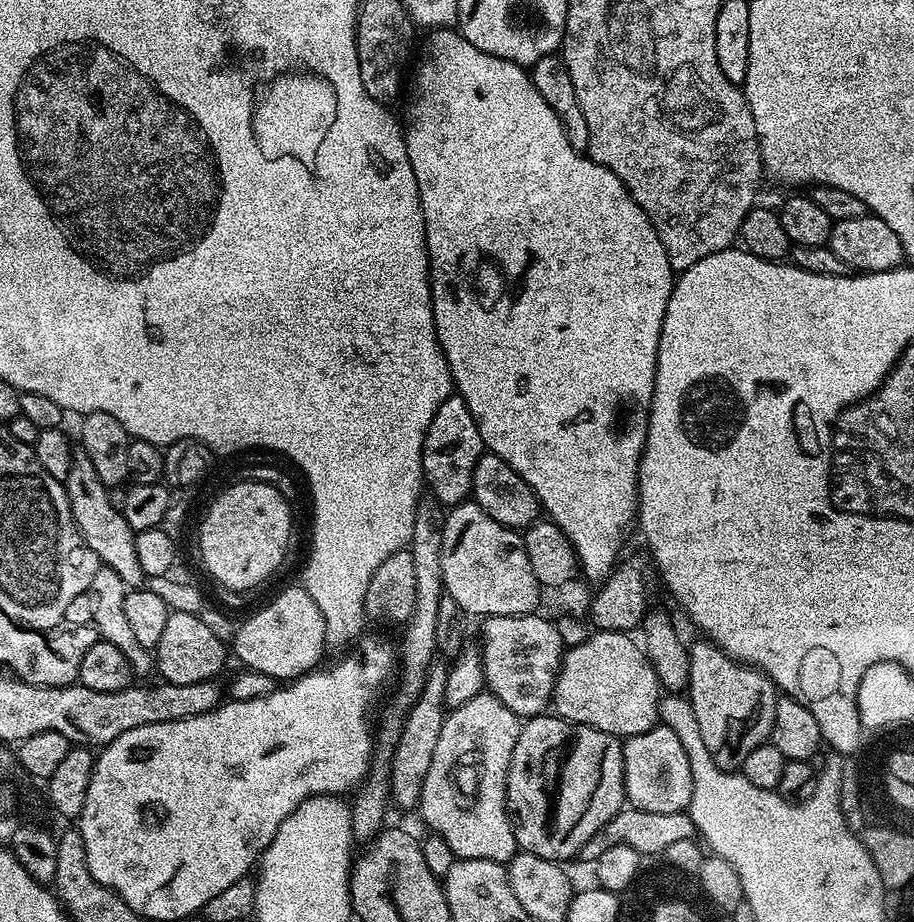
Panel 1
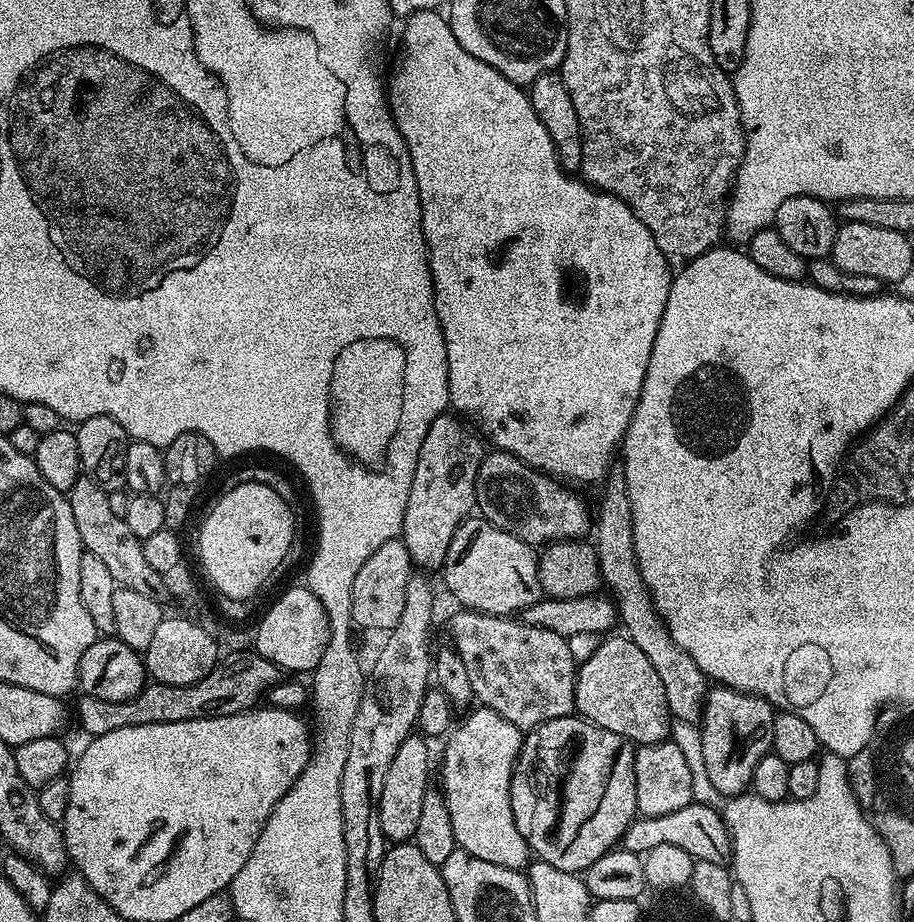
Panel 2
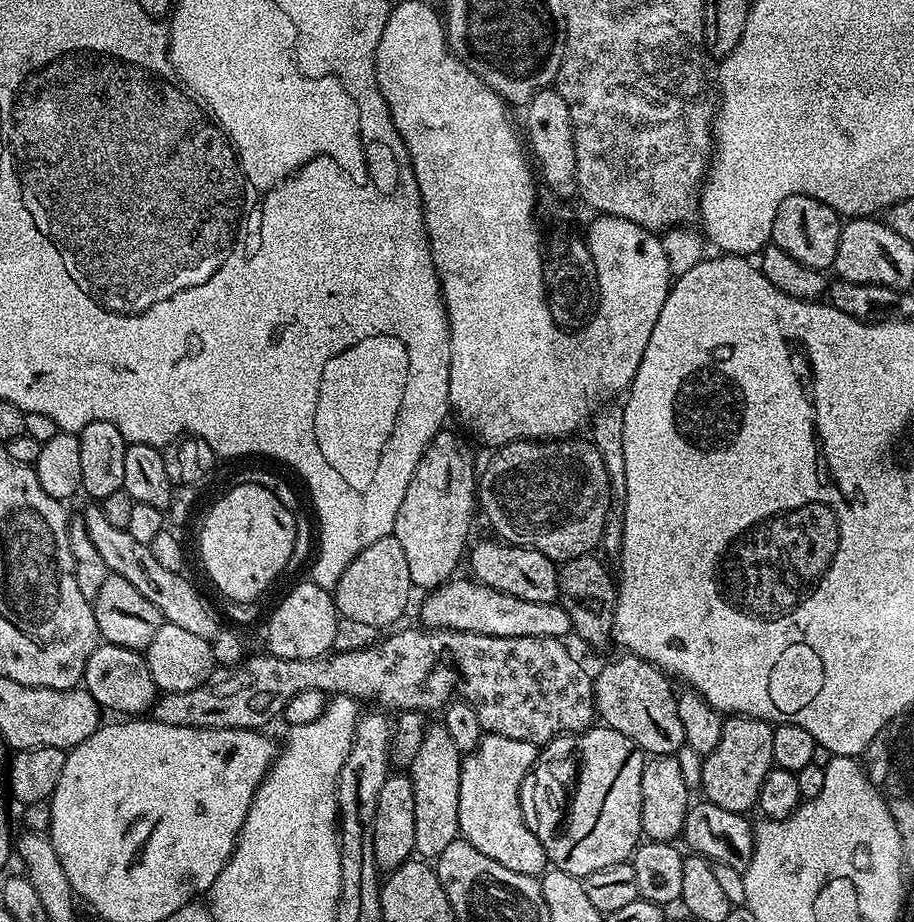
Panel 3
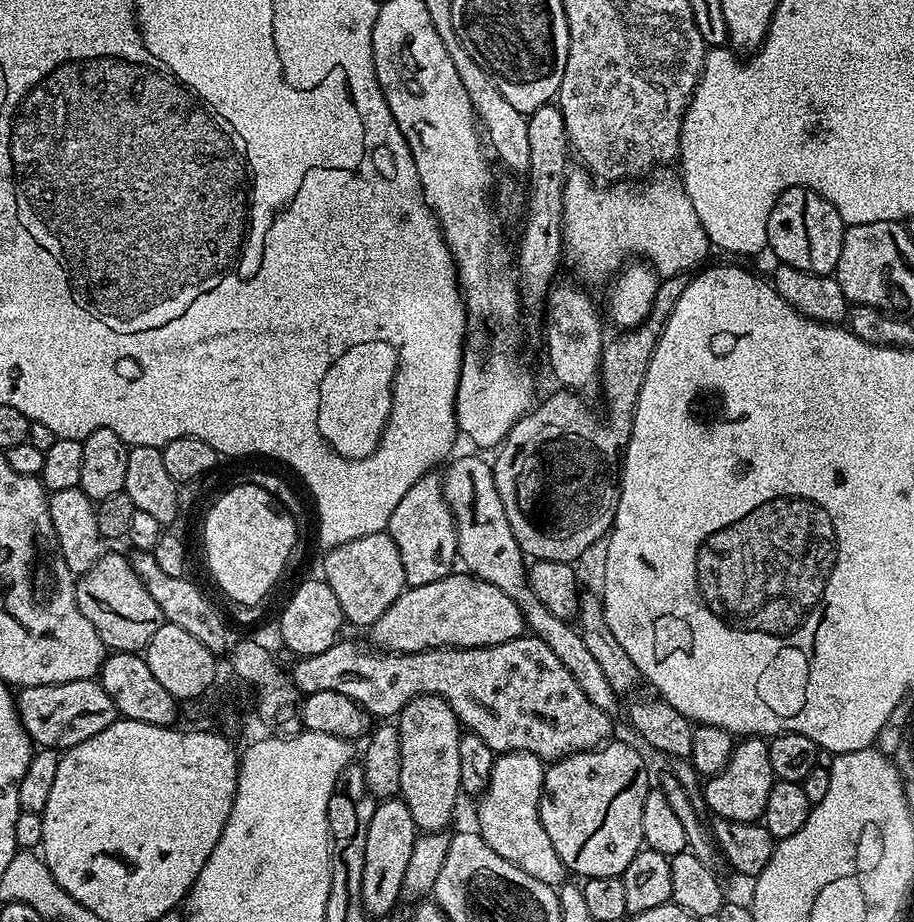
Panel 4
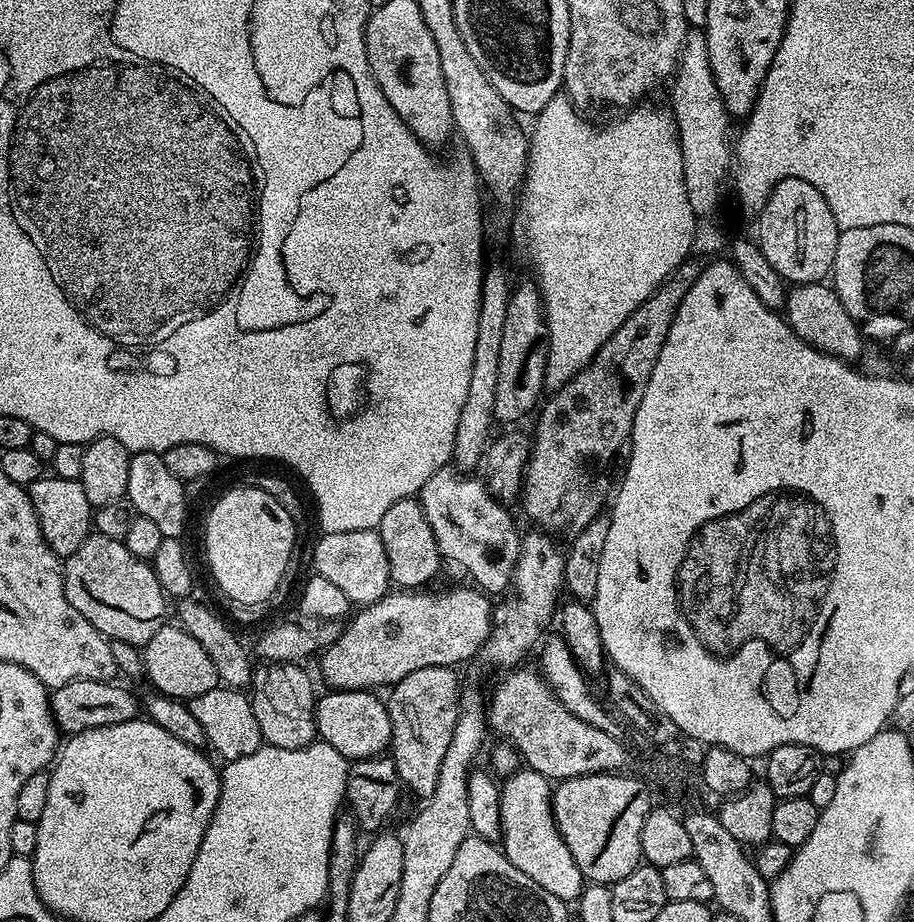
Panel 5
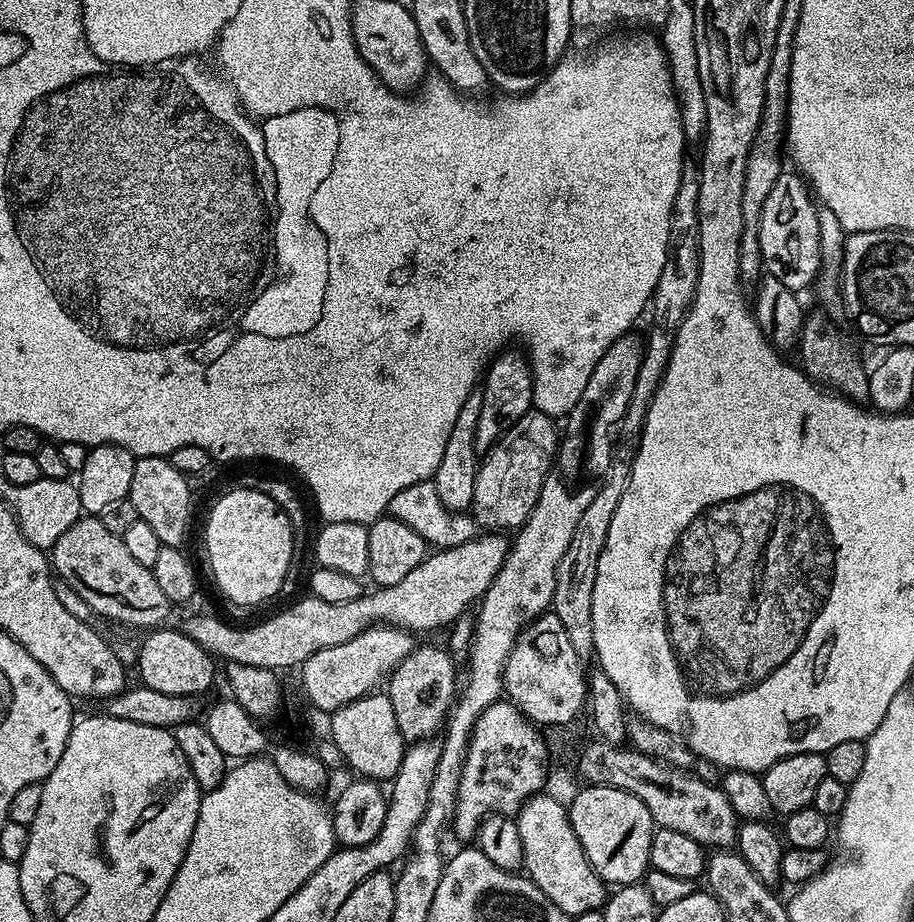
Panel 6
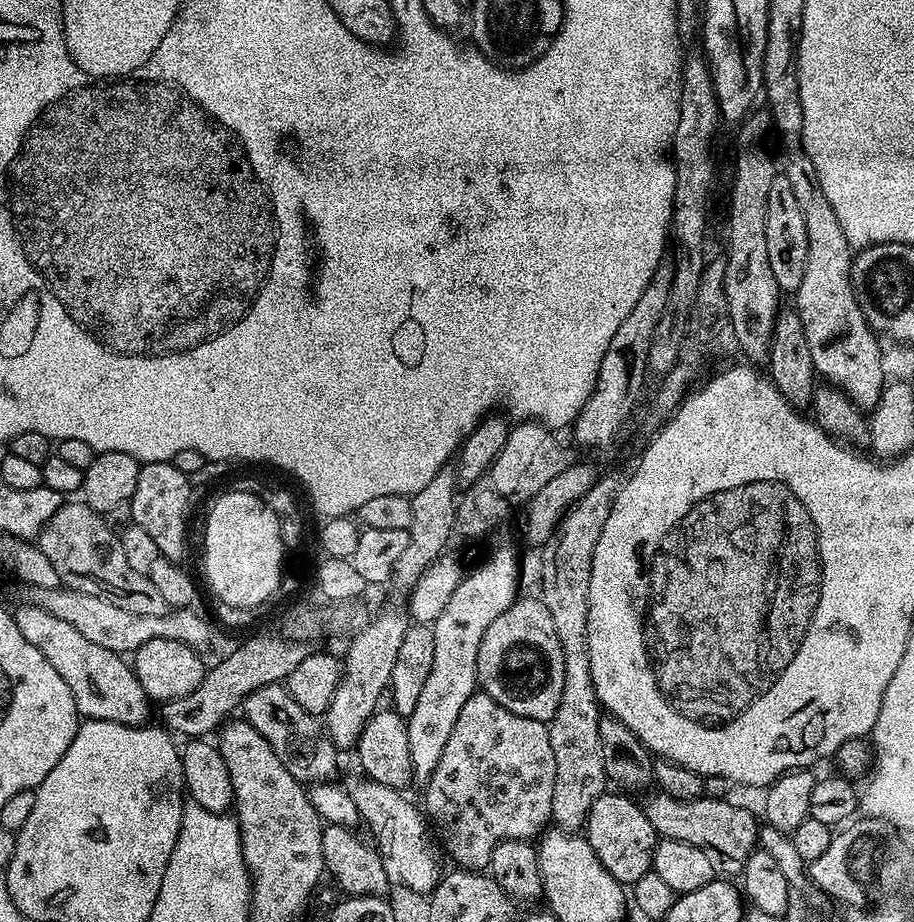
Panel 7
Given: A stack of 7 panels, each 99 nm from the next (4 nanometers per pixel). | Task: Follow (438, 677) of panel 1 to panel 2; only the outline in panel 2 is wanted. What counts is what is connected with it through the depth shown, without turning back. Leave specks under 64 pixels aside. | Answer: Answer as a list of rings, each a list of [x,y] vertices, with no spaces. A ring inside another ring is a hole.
[[[423,735],[407,736],[394,753],[390,766],[386,766],[386,779],[382,786],[382,802],[378,802],[378,822],[388,842],[408,842],[418,830],[418,818],[422,814],[422,801],[430,790],[428,784],[428,744]]]

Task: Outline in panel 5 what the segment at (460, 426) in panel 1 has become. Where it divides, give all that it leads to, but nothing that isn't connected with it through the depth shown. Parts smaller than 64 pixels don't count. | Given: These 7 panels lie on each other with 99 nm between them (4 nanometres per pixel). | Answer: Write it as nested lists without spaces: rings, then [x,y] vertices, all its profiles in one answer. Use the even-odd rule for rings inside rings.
[[[409,498],[394,502],[386,514],[382,514],[382,522],[378,529],[382,544],[389,559],[389,578],[400,590],[420,590],[440,572],[442,557],[438,550],[438,542],[434,542],[434,530],[430,530],[430,522],[426,522],[424,507],[419,499]]]

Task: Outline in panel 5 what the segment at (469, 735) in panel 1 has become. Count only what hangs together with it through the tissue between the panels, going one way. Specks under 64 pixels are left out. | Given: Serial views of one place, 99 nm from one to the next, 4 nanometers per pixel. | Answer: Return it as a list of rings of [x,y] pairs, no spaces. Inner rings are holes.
[[[517,770],[503,781],[500,789],[502,851],[511,864],[518,866],[526,878],[534,878],[542,890],[559,900],[576,902],[586,881],[556,825],[556,815],[552,812],[553,791],[550,781],[531,770]]]

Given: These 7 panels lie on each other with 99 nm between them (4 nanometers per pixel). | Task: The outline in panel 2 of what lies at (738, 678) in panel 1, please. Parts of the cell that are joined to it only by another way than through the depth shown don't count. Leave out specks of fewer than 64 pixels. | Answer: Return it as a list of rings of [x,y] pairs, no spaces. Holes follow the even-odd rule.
[[[709,687],[698,727],[706,775],[710,778],[710,786],[714,786],[721,797],[739,796],[749,791],[754,766],[772,752],[775,717],[772,703],[760,696],[751,696],[749,692],[740,692],[736,688]]]

